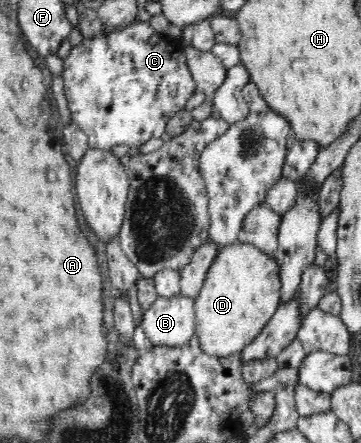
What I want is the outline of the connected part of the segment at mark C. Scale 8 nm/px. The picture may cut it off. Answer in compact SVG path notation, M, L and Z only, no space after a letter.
M148 21L130 24L118 32L102 32L94 38L84 38L82 44L72 47L63 60L63 88L72 121L88 135L89 146L140 146L147 140L160 138L170 118L185 109L186 102L197 91L186 61L180 43L166 40Z

